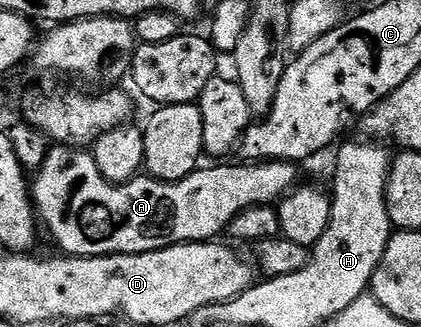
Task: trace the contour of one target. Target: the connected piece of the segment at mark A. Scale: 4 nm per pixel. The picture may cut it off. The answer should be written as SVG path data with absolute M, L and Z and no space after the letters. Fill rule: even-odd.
M52 147L49 148L48 157L43 165L40 166L35 174L34 180L30 185L32 195L32 204L39 220L48 228L48 233L52 236L52 241L57 245L61 254L70 257L109 257L119 253L145 253L146 251L158 251L171 245L184 245L187 241L211 241L219 238L219 233L223 234L228 225L239 213L247 209L253 209L259 205L272 205L279 202L297 184L296 169L297 166L290 161L265 161L263 163L239 163L240 165L224 165L228 163L216 163L213 169L197 168L195 173L191 173L186 179L181 181L155 181L154 178L147 175L137 175L125 185L111 185L98 171L98 163L94 163L91 152L77 151L72 147Z

